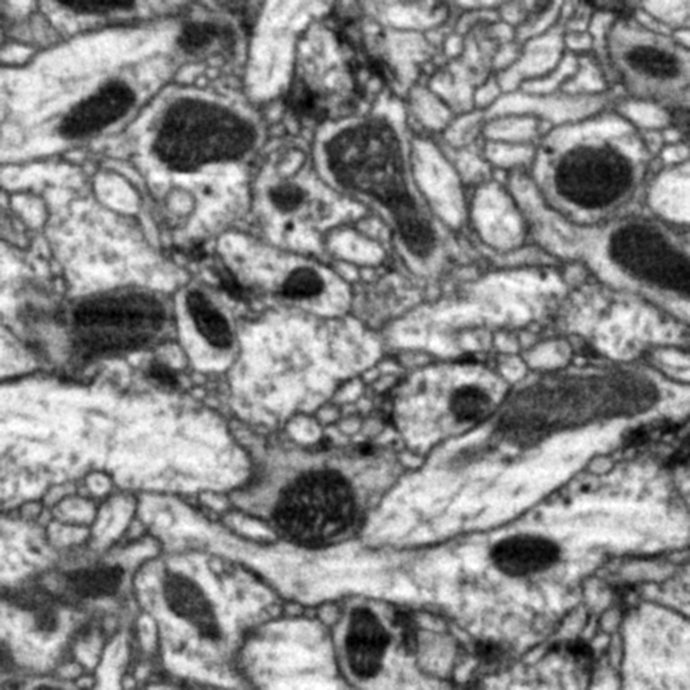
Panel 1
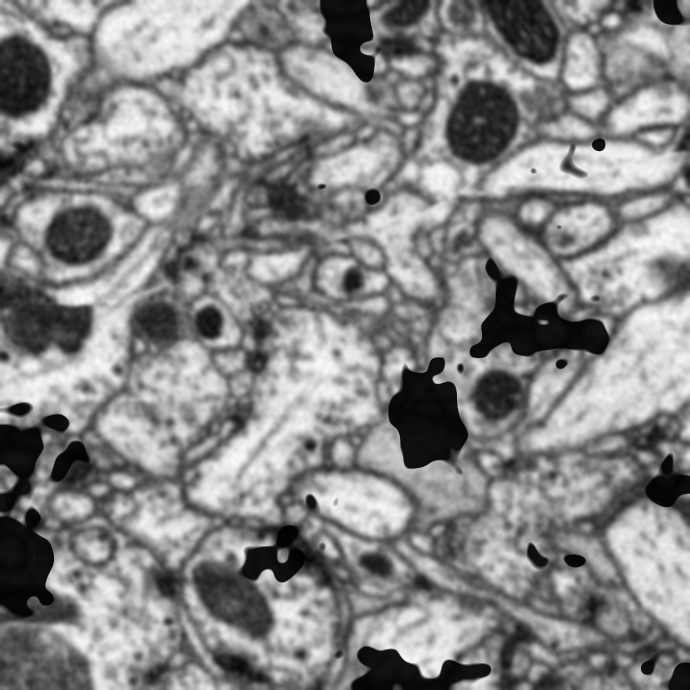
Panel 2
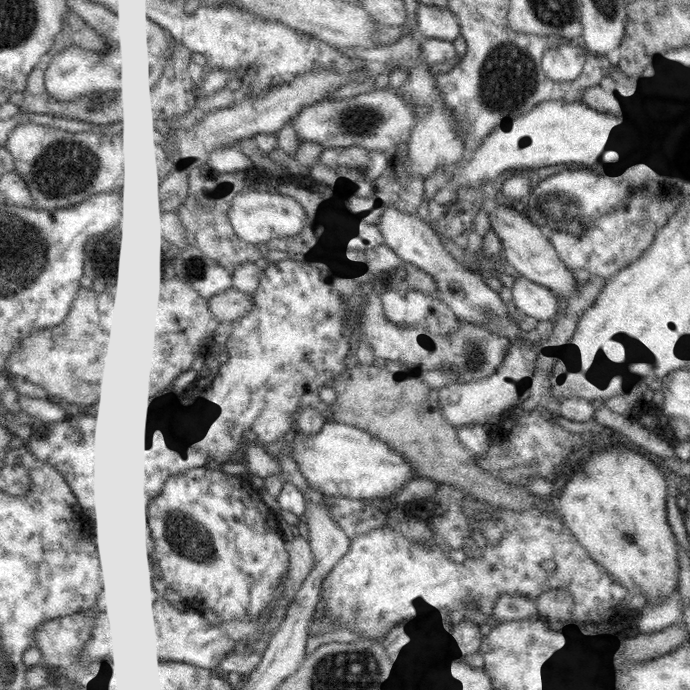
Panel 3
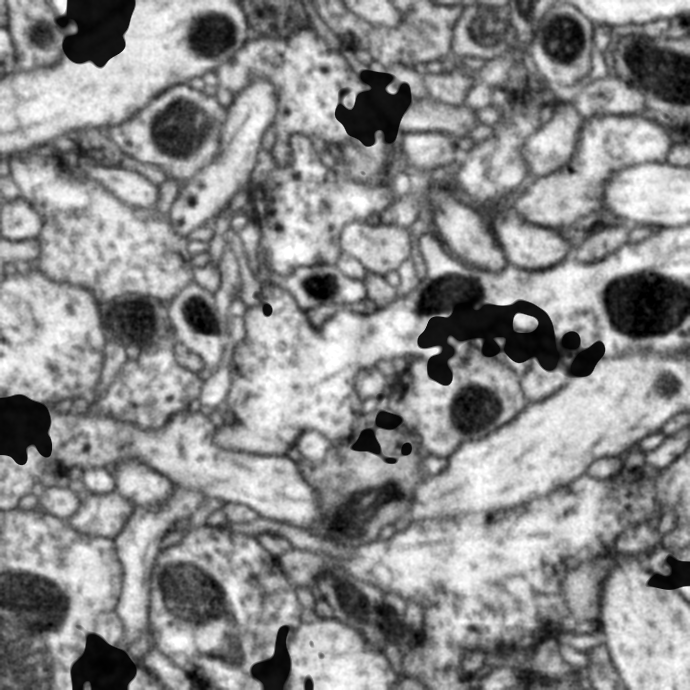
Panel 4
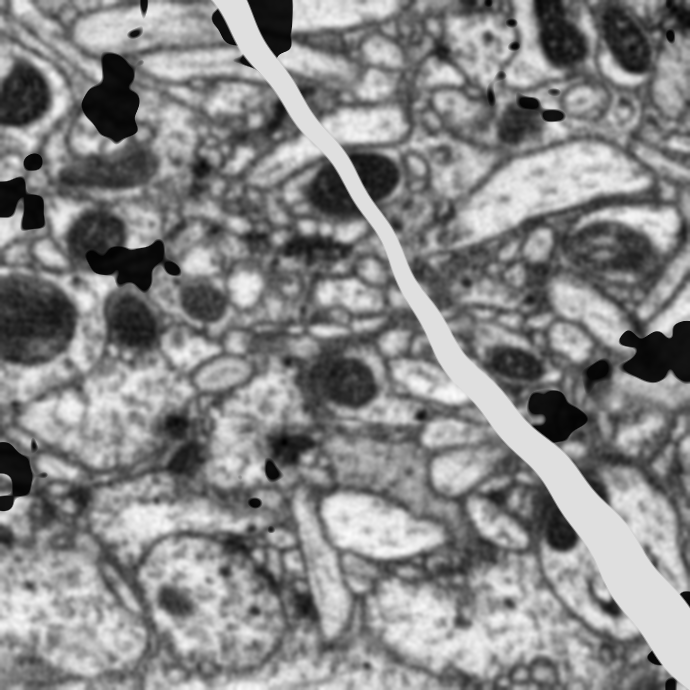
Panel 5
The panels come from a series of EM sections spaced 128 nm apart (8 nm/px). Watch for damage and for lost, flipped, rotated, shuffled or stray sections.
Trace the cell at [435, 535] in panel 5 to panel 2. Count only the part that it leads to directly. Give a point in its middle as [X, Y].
[371, 506]

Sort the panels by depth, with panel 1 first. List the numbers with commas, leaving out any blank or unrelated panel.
1, 4, 2, 3, 5

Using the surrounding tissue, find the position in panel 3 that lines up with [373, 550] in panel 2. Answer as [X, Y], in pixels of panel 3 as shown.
[328, 504]

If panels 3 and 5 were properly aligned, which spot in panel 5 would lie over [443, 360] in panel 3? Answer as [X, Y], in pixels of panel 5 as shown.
[435, 421]

